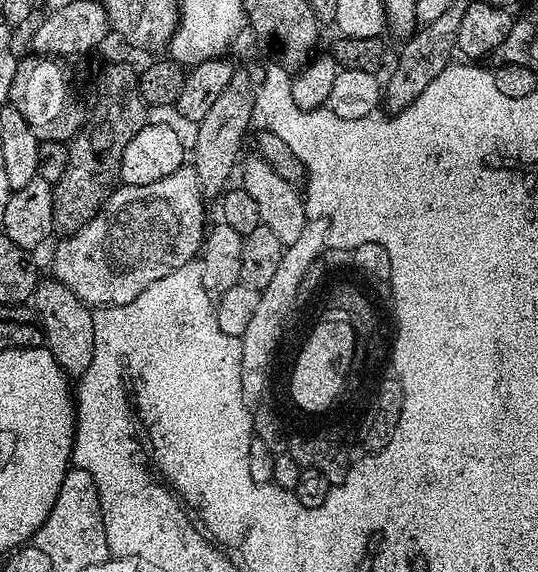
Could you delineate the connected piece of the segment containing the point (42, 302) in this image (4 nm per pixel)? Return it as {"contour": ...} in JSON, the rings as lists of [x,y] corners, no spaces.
{"contour":[[[57,280],[39,281],[32,297],[32,306],[37,311],[38,318],[42,322],[43,336],[45,338],[46,349],[52,352],[52,356],[60,364],[60,368],[65,370],[67,375],[80,376],[92,364],[92,352],[94,351],[94,310],[87,306],[72,292],[72,288],[65,286],[63,282]]]}

